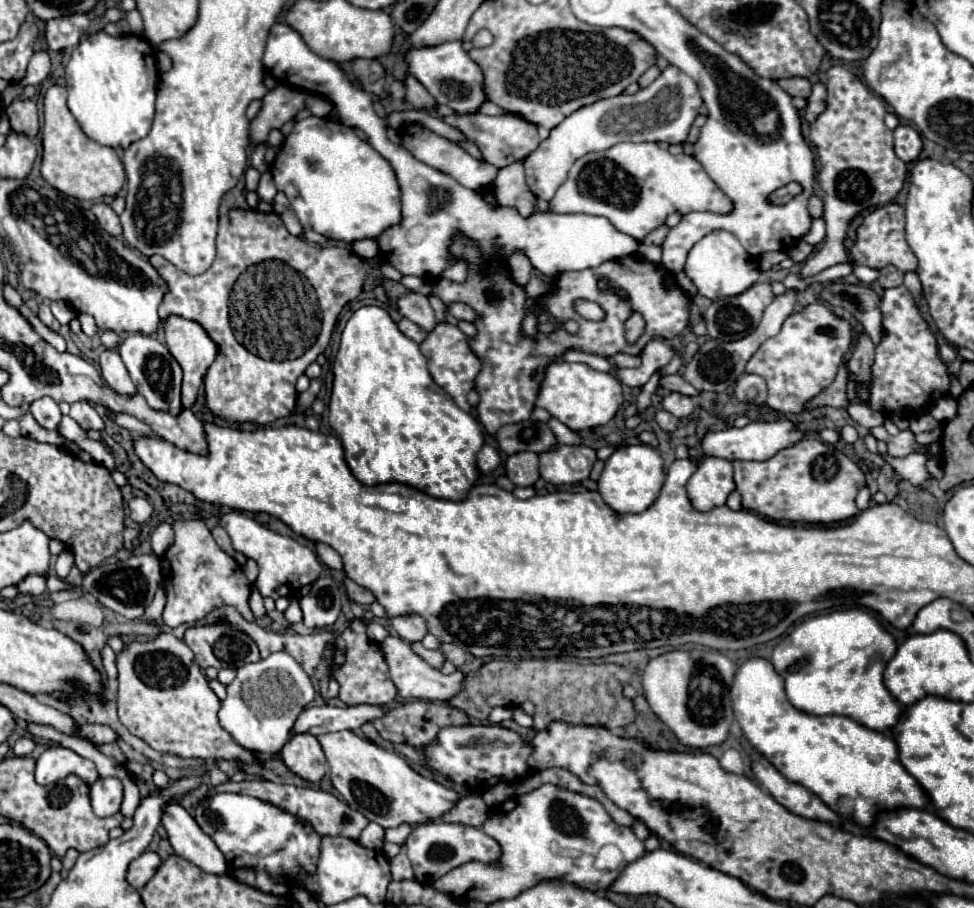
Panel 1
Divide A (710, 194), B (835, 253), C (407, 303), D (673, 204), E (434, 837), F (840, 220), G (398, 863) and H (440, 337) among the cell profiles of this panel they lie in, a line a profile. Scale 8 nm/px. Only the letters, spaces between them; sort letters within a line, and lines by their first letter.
A D
B F
C
E
G
H

